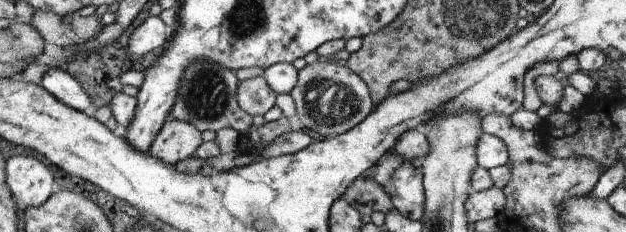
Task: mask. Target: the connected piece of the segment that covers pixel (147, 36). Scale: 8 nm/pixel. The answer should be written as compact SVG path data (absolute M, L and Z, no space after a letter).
M148 16L130 35L128 41L129 63L137 60L147 53L159 52L165 47L169 37L169 28L160 16Z

